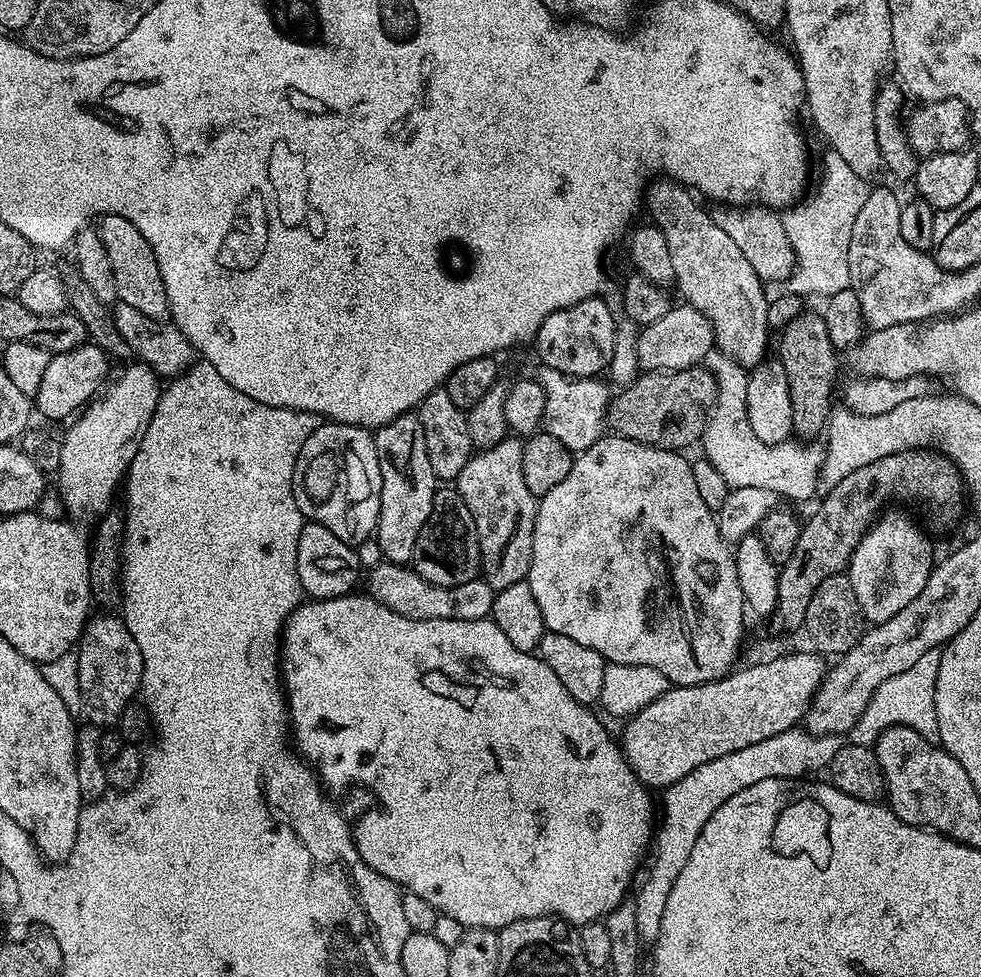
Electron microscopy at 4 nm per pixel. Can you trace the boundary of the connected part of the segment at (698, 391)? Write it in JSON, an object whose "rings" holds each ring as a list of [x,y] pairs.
{"rings":[[[703,366],[674,370],[673,372],[641,371],[631,384],[621,387],[616,396],[608,402],[606,424],[615,435],[624,436],[639,444],[648,444],[651,448],[670,448],[673,450],[688,450],[692,443],[699,441],[704,435],[704,427],[708,421],[708,412],[716,397],[716,379]]]}

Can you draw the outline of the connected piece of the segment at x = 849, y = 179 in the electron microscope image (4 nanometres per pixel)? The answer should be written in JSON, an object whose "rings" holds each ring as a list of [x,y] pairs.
{"rings":[[[827,149],[825,153],[815,192],[809,191],[780,216],[796,255],[797,269],[784,282],[785,291],[794,295],[807,296],[806,294],[812,293],[820,296],[819,298],[827,298],[830,294],[851,287],[851,253],[848,244],[854,221],[866,202],[870,186],[840,154],[832,149]]]}

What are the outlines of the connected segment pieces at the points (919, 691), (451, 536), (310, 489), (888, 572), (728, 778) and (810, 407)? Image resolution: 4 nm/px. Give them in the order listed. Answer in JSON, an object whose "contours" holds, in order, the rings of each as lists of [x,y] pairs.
{"contours":[[[[933,650],[922,654],[918,662],[910,670],[892,676],[870,698],[866,710],[858,718],[858,722],[850,733],[851,743],[875,745],[876,740],[888,728],[906,726],[913,728],[922,738],[933,742],[939,741],[938,718],[934,710],[934,686],[940,665],[940,652]]],[[[452,486],[437,487],[434,494],[434,506],[430,510],[430,518],[426,518],[426,526],[422,526],[422,534],[418,534],[418,542],[414,546],[411,567],[423,580],[434,586],[453,588],[462,586],[462,582],[470,582],[481,575],[480,547],[474,518],[470,518],[470,509],[462,502],[460,493]]],[[[324,422],[313,427],[298,454],[292,479],[294,498],[305,521],[326,526],[342,542],[361,546],[373,539],[380,513],[382,474],[369,429]]],[[[891,511],[868,529],[852,552],[852,561],[846,569],[850,586],[854,586],[854,594],[858,594],[858,606],[869,625],[886,622],[910,606],[910,602],[922,594],[922,586],[926,586],[926,578],[934,567],[927,538],[900,513]]],[[[799,727],[778,734],[774,738],[766,738],[757,744],[742,746],[742,750],[734,750],[734,754],[722,754],[722,758],[714,758],[714,762],[702,762],[686,778],[678,778],[669,788],[663,789],[664,817],[659,817],[658,827],[654,832],[654,852],[656,857],[648,868],[648,881],[644,889],[634,897],[636,917],[638,918],[638,934],[645,945],[655,945],[658,934],[662,930],[662,913],[666,910],[666,898],[670,898],[670,890],[682,874],[682,866],[686,866],[686,858],[690,858],[690,850],[694,850],[694,842],[698,842],[698,834],[706,822],[738,790],[746,790],[746,786],[754,786],[754,782],[762,782],[766,778],[804,778],[807,772],[827,769],[830,758],[838,754],[842,740],[836,734],[813,734]]],[[[804,310],[782,329],[778,360],[785,368],[789,383],[792,432],[800,438],[816,438],[828,426],[828,417],[834,411],[832,404],[832,375],[836,372],[837,349],[826,334],[826,322],[819,311]]]]}

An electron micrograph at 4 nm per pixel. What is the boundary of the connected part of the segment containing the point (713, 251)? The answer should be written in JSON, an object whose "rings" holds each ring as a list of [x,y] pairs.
{"rings":[[[658,178],[655,179],[656,182],[652,183],[652,181],[647,185],[646,193],[644,196],[644,204],[651,214],[649,216],[659,227],[663,234],[666,236],[666,246],[669,247],[670,251],[670,259],[673,261],[673,269],[675,276],[675,287],[676,290],[682,294],[681,299],[686,301],[691,305],[692,308],[696,308],[700,313],[703,314],[704,317],[710,322],[712,328],[712,337],[713,337],[713,345],[715,349],[718,349],[723,353],[723,355],[728,358],[736,361],[739,365],[741,365],[744,369],[750,370],[755,366],[759,365],[767,355],[766,348],[768,346],[768,334],[770,334],[770,327],[767,322],[767,310],[769,304],[769,297],[766,296],[764,289],[765,285],[763,281],[759,278],[759,276],[754,272],[752,265],[749,264],[743,253],[740,249],[738,249],[734,240],[731,240],[729,235],[720,228],[720,226],[716,225],[713,215],[710,212],[706,212],[694,199],[695,195],[683,185],[678,184],[676,181],[671,181],[667,178]]]}

